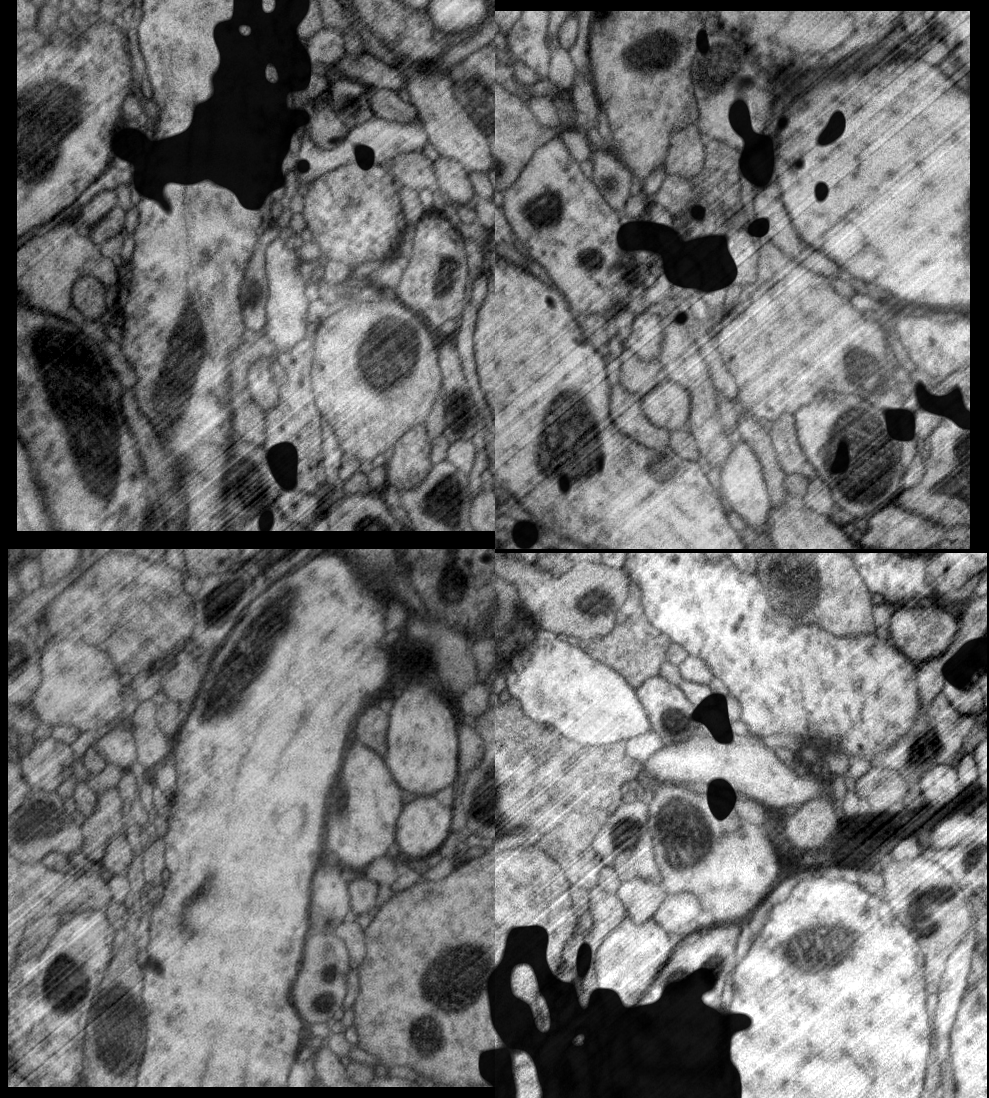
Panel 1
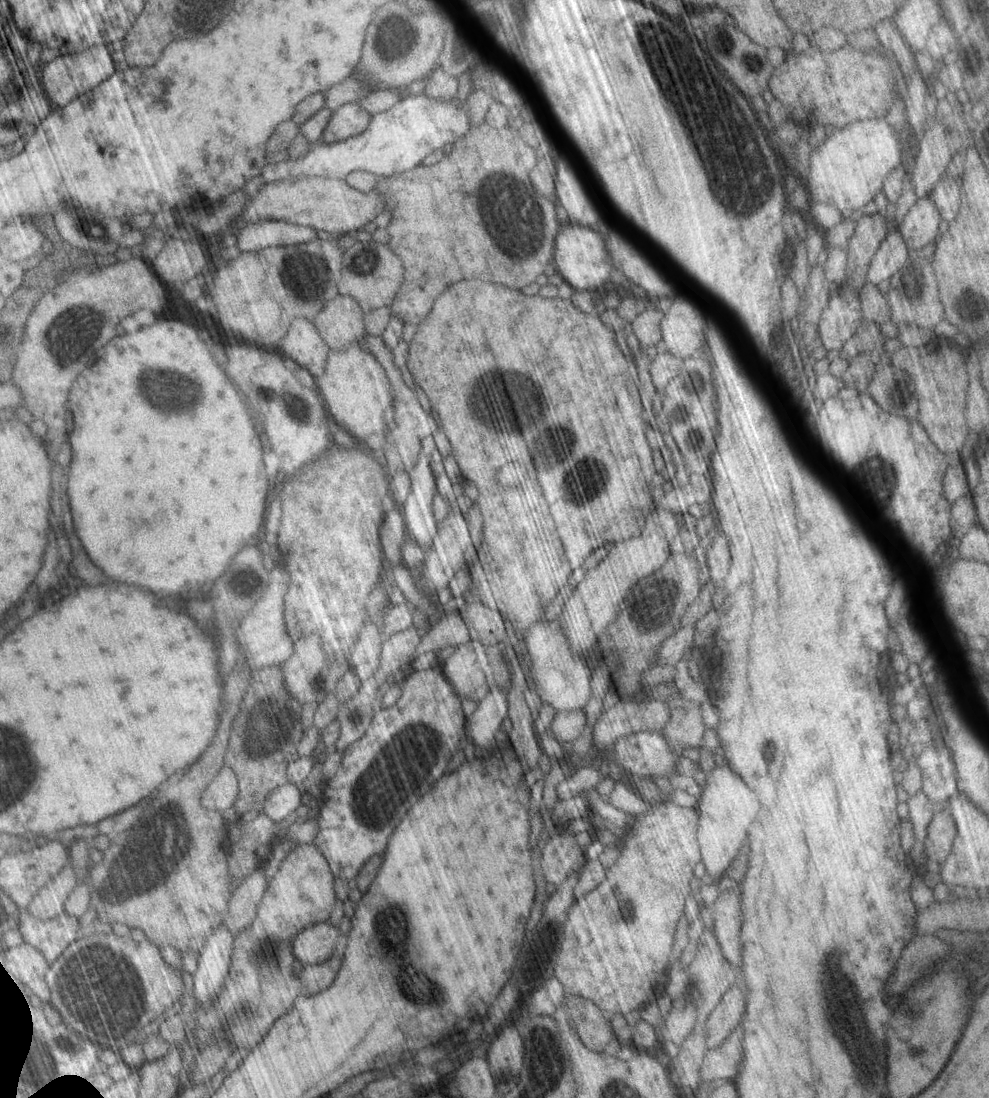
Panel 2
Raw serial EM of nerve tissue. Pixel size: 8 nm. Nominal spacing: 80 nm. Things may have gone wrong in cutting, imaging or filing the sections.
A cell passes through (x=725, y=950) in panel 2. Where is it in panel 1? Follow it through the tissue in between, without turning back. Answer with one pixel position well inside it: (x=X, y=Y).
(x=266, y=394)

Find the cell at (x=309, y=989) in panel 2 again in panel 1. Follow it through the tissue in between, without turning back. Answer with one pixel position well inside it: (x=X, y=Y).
(x=625, y=410)

